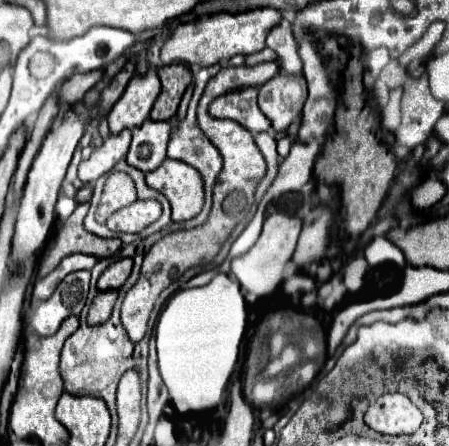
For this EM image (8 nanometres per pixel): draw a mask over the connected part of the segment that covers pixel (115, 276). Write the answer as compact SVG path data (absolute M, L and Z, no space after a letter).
M120 258L110 264L98 278L98 290L118 290L132 270L132 258Z

